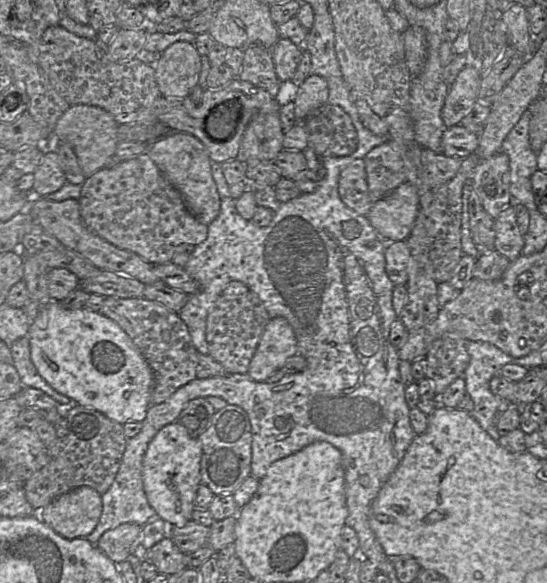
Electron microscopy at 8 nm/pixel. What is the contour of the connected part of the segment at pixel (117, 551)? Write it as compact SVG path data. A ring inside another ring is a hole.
M126 523L105 532L97 547L115 564L119 565L133 554L141 552L143 526Z

